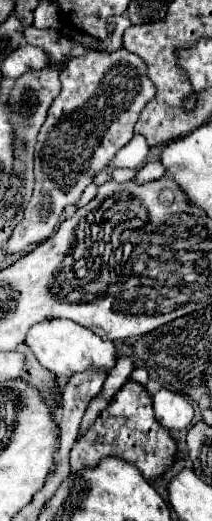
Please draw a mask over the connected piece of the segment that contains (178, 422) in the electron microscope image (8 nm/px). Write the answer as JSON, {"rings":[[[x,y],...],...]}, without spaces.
{"rings":[[[161,388],[153,398],[155,418],[167,430],[183,430],[193,420],[193,406],[191,402],[167,388]]]}

